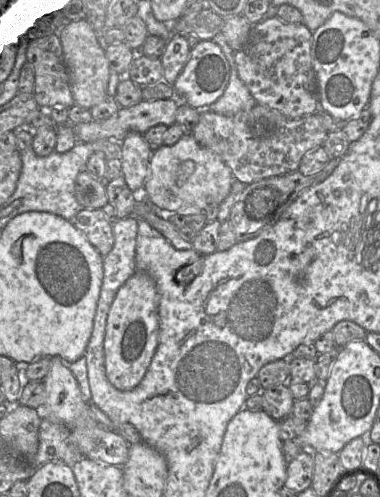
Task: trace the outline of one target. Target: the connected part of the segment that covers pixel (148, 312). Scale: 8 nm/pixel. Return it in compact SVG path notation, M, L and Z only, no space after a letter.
M137 270L117 291L106 322L106 376L116 389L129 391L140 384L157 349L159 336L159 293L156 283L149 274Z

